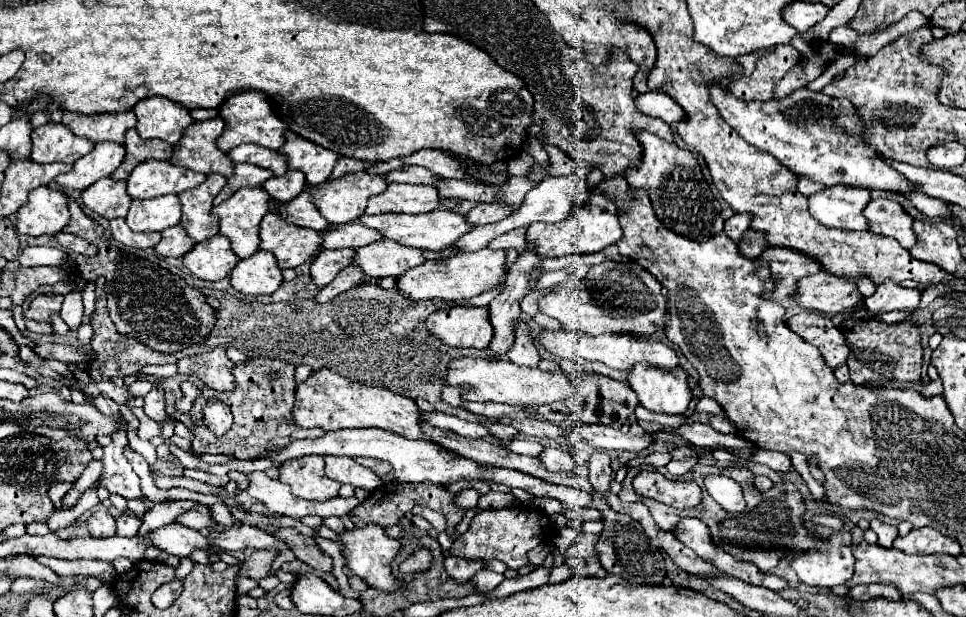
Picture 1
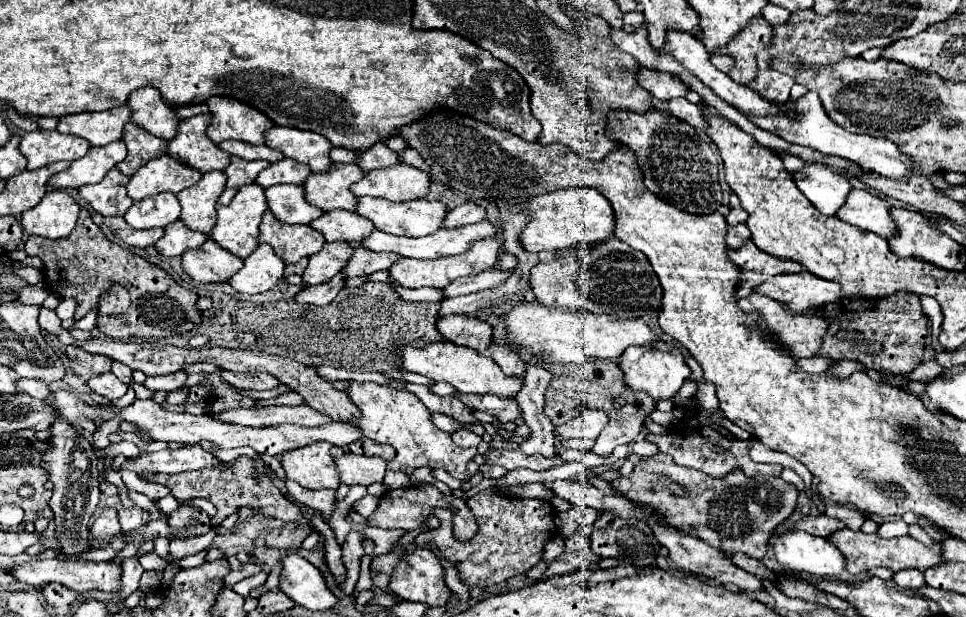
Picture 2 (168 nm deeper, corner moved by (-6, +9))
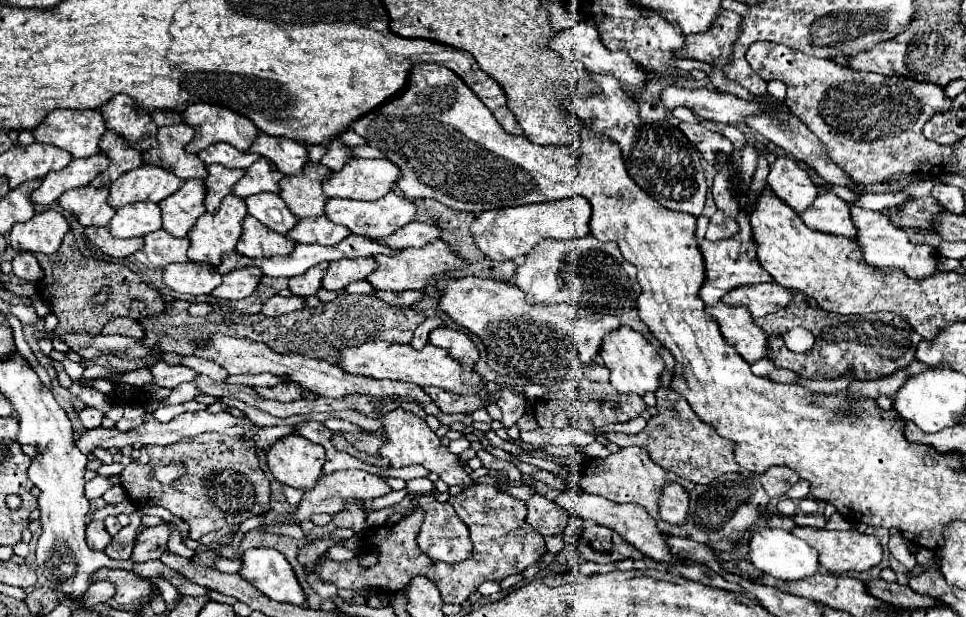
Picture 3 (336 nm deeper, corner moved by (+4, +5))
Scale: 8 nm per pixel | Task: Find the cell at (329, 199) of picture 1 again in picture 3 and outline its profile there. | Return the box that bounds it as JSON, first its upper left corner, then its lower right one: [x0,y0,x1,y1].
[281,163,333,219]

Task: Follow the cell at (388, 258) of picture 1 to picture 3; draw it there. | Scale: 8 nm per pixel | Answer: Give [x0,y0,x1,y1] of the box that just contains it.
[323,257,377,291]

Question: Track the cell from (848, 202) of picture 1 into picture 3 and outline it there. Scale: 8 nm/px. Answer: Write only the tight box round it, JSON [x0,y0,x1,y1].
[767,157,821,213]

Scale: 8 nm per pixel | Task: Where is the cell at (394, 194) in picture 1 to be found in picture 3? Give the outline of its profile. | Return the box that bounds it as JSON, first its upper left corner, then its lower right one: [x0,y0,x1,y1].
[323,157,401,201]

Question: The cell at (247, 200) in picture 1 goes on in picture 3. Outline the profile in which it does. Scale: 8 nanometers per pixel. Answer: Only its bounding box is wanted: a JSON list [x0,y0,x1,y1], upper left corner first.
[187,195,247,265]

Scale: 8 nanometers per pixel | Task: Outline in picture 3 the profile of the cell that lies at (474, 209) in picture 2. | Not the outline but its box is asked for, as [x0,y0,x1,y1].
[381,221,441,249]

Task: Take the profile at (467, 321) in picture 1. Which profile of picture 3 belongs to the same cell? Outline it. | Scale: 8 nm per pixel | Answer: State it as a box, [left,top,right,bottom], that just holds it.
[429,327,479,365]

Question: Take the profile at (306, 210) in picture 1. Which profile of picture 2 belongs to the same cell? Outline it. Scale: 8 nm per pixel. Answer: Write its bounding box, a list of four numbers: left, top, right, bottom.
[265,185,323,225]

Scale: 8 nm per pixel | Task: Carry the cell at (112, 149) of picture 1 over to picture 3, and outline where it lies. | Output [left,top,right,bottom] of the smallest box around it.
[31,153,109,205]

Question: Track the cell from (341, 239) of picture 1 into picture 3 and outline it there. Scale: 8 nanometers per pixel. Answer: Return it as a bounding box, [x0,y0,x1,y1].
[287,215,349,245]

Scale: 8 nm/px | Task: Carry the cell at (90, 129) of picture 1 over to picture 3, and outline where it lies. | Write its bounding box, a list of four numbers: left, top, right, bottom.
[35,111,107,157]

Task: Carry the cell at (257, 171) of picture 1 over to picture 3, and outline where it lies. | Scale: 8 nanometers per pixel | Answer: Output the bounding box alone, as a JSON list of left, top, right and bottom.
[205,165,247,213]

